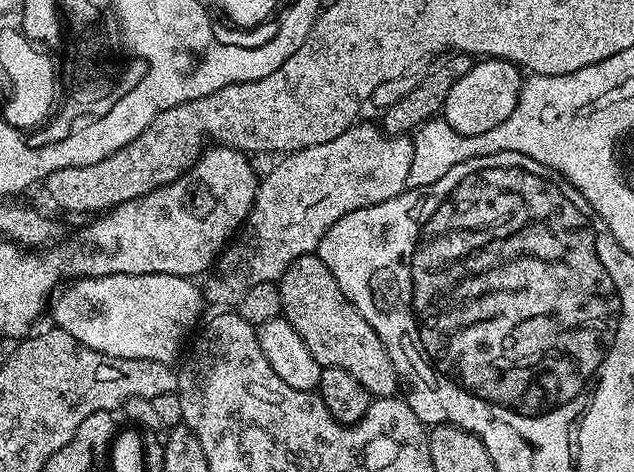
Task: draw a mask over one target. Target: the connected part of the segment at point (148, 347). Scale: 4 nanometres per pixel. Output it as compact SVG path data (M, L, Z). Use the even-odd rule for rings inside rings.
M104 275L94 279L74 279L68 284L69 288L66 286L52 300L52 322L71 333L75 341L99 353L120 359L150 359L173 365L178 362L177 354L180 353L185 338L186 343L190 338L189 330L196 325L201 307L203 308L202 288L193 283L196 282L184 275Z

